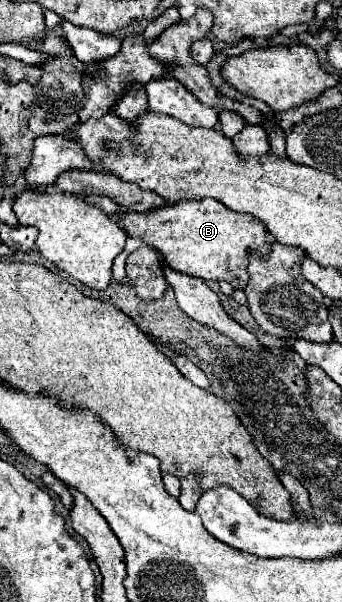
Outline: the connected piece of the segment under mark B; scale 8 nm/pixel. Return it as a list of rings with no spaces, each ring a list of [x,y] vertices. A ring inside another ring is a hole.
[[[213,198],[199,202],[183,200],[179,204],[143,214],[123,212],[115,218],[131,238],[139,238],[161,252],[173,270],[203,280],[225,280],[239,290],[243,290],[249,280],[247,266],[251,252],[265,256],[271,250],[271,238],[267,228],[263,228],[263,222],[249,214],[235,214]]]

